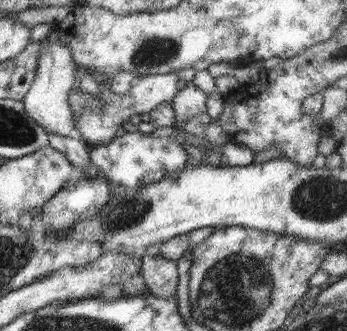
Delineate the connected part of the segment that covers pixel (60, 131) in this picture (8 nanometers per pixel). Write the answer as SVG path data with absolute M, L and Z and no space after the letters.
M52 24L52 28L46 30L45 45L41 48L39 60L37 61L34 81L32 81L32 86L21 101L28 116L31 116L48 134L56 134L65 138L77 138L78 134L73 124L74 112L72 112L72 108L68 104L68 97L70 97L70 91L74 86L78 67L73 62L69 48L62 46L59 38L51 38L50 36L50 32L55 32L54 26L57 26L57 24Z

